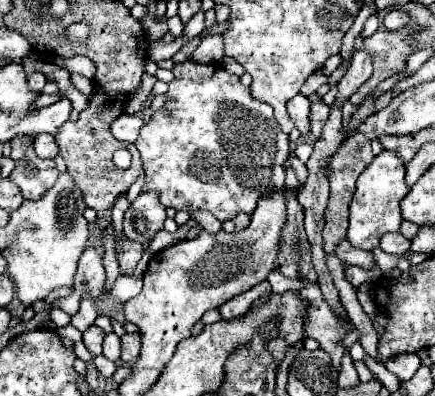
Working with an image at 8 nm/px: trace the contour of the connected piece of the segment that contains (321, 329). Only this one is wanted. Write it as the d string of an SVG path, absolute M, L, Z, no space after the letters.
M305 282L305 288L299 290L299 296L303 300L311 300L313 304L305 316L305 334L319 342L319 348L331 356L333 368L341 372L341 358L357 340L361 340L361 332L349 320L349 316L337 314L327 304L317 284Z

